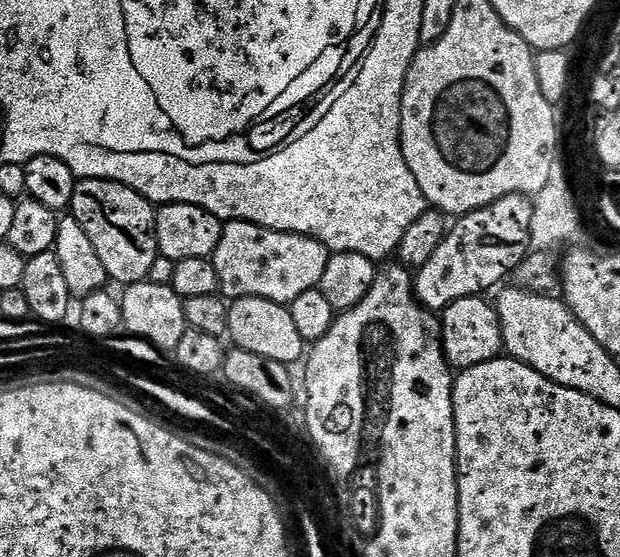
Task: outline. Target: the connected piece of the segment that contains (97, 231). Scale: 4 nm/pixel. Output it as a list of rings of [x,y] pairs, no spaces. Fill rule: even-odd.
[[[88,177],[76,180],[69,208],[70,216],[75,217],[77,223],[81,223],[85,235],[89,235],[89,243],[97,247],[97,256],[101,258],[101,263],[105,263],[108,278],[112,282],[120,281],[120,286],[123,287],[135,285],[138,281],[146,281],[149,267],[153,267],[153,263],[160,256],[155,234],[155,211],[156,206],[137,191],[116,181],[89,179]]]

